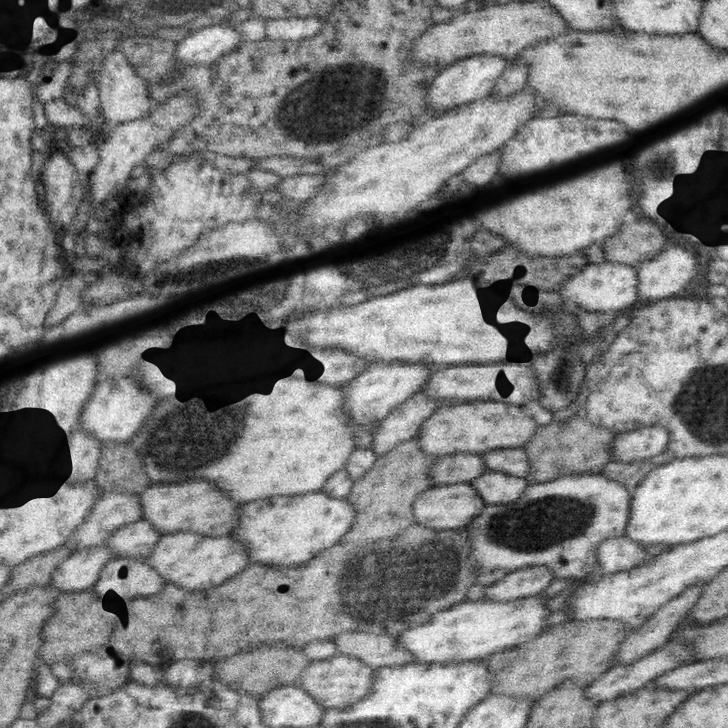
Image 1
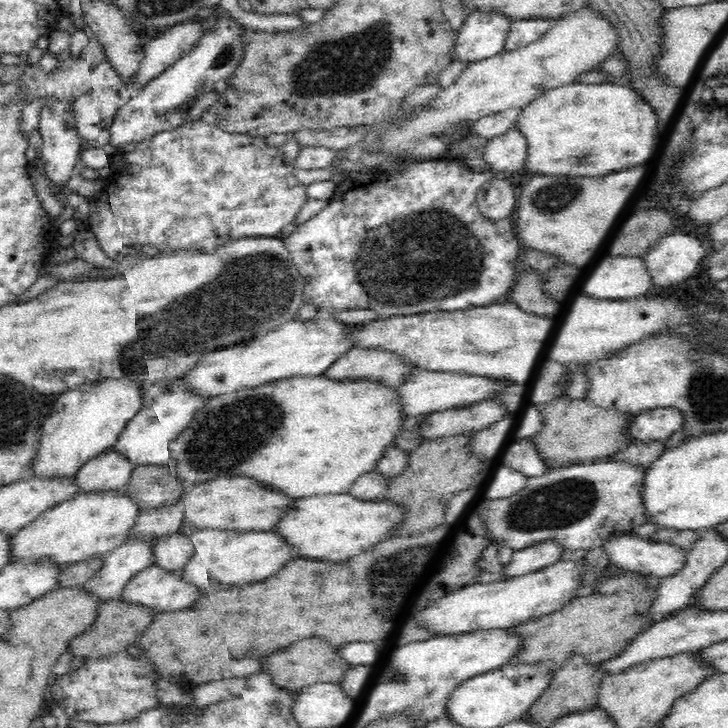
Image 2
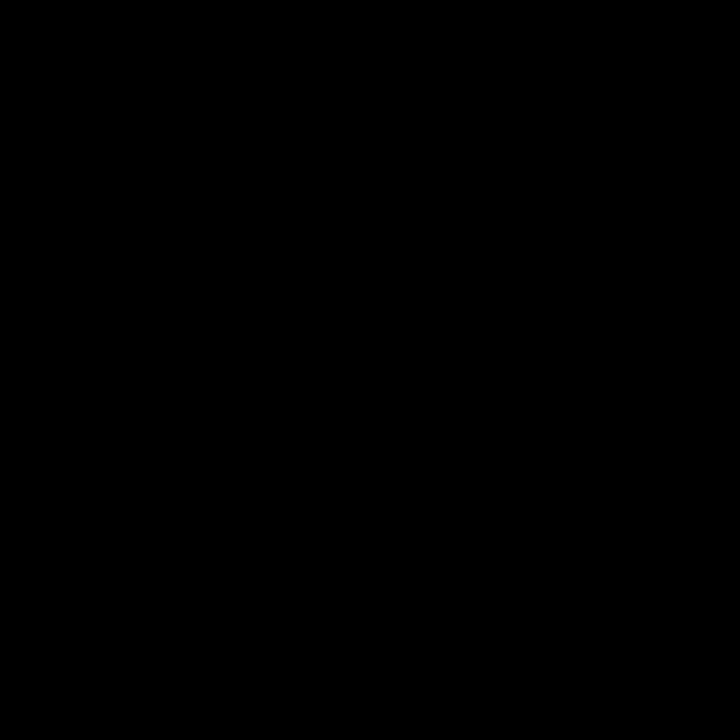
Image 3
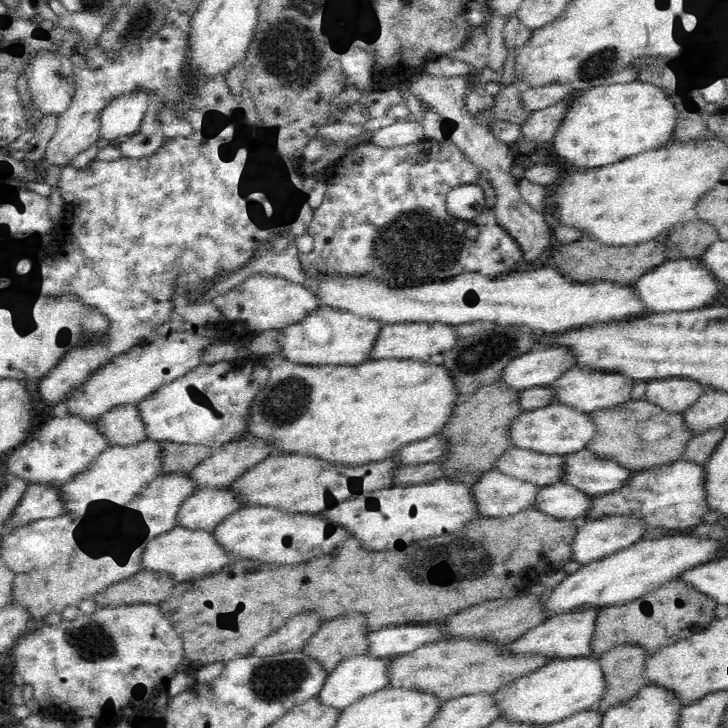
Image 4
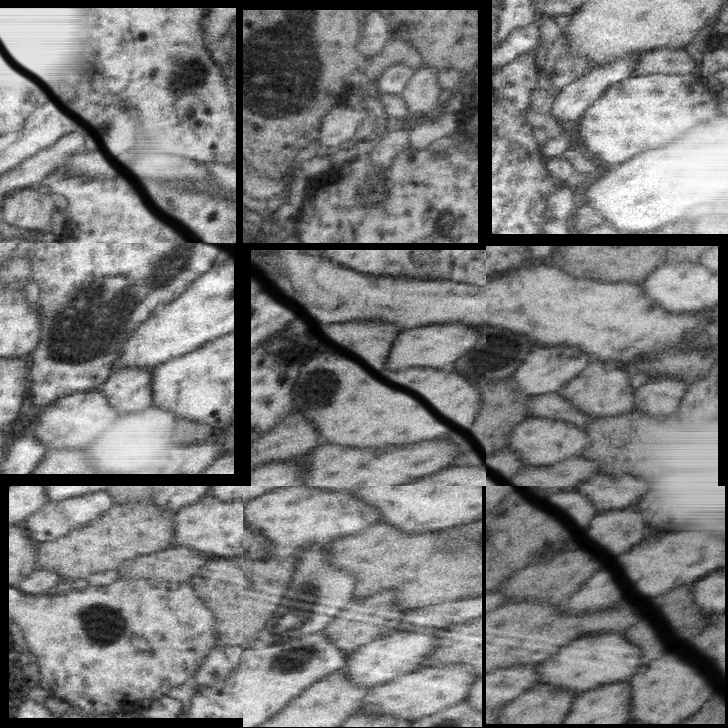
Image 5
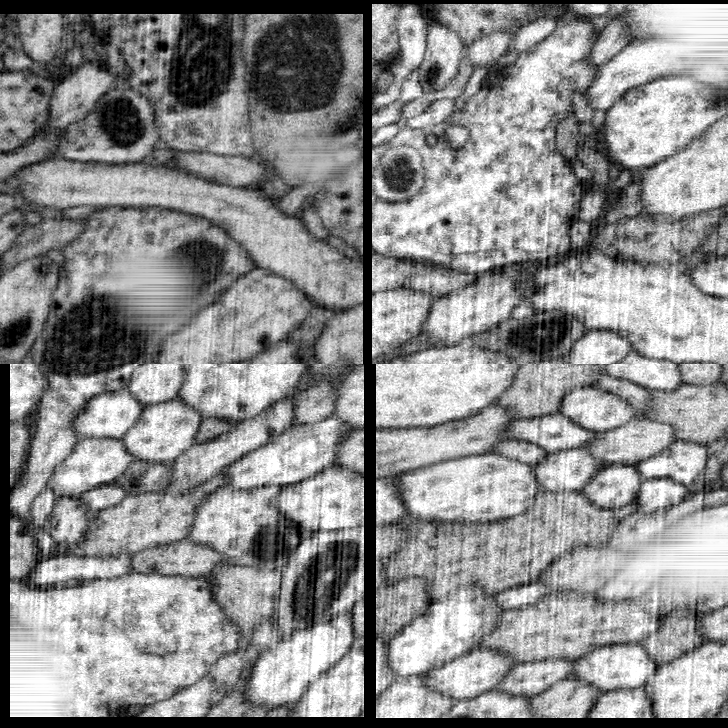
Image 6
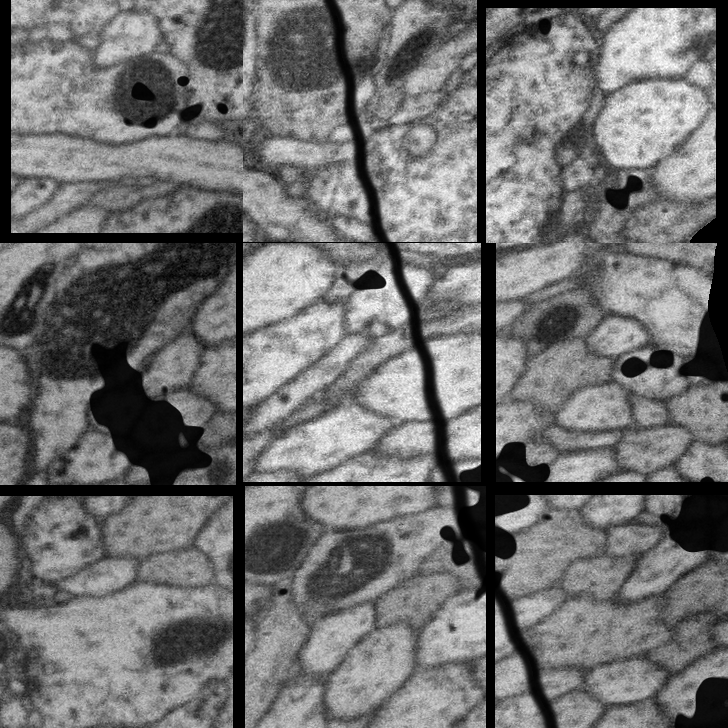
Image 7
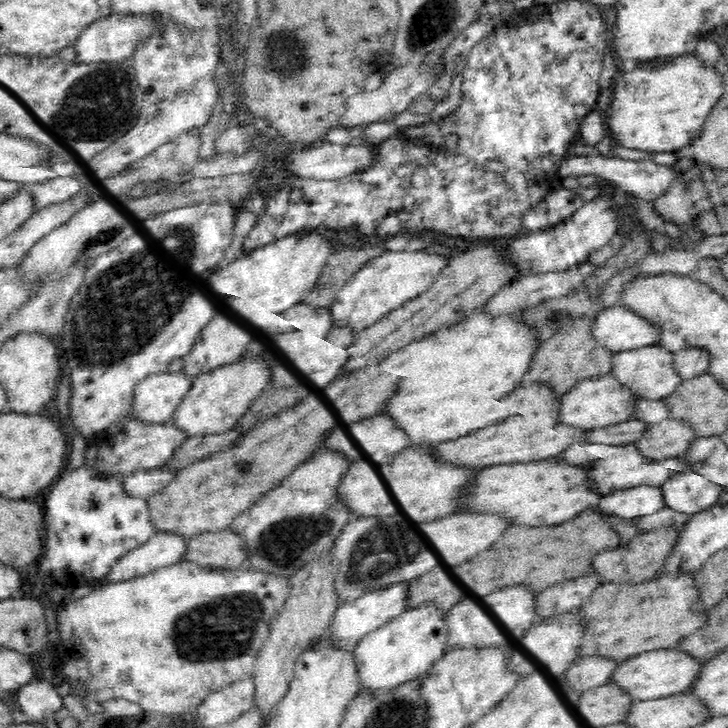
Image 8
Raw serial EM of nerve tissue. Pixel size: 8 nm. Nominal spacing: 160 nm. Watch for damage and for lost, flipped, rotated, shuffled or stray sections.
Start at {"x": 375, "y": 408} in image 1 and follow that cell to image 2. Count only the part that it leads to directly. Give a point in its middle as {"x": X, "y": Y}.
{"x": 427, "y": 391}

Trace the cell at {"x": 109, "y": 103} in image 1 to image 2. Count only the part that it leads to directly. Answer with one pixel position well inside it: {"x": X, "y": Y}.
{"x": 106, "y": 20}

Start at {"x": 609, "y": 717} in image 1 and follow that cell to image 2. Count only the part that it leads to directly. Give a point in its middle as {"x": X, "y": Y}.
{"x": 639, "y": 698}

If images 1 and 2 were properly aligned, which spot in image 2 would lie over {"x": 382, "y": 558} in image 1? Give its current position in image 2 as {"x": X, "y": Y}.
{"x": 400, "y": 567}

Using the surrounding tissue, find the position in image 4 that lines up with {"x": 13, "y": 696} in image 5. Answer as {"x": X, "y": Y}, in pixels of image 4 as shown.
{"x": 1, "y": 710}

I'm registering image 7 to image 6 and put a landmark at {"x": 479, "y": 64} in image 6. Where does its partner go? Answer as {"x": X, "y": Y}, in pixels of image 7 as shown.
{"x": 454, "y": 62}

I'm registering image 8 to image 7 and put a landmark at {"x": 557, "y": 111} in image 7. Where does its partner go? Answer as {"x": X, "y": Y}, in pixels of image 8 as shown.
{"x": 559, "y": 100}

